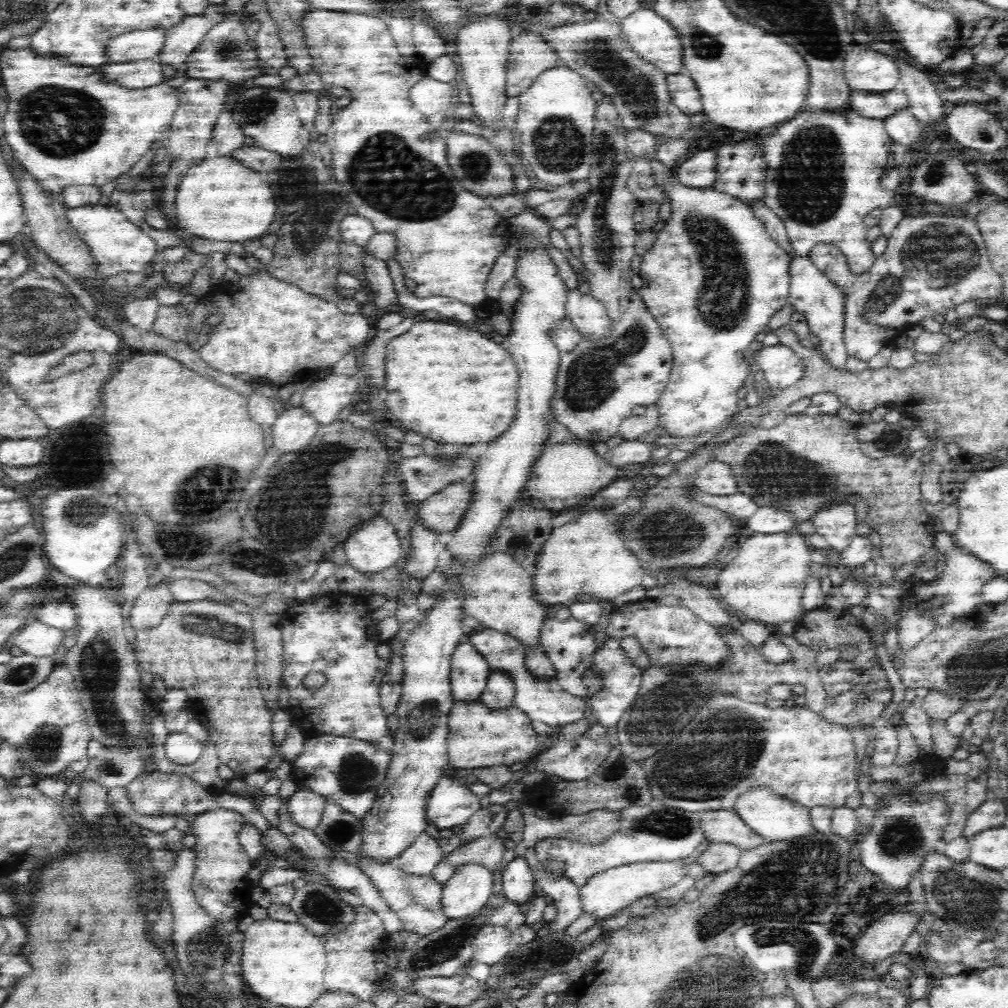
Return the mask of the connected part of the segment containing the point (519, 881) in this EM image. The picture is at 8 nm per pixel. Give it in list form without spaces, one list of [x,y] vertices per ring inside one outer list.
[[[518,855],[503,868],[503,893],[508,900],[522,904],[526,908],[528,898],[533,897],[535,871],[525,859],[525,855]]]

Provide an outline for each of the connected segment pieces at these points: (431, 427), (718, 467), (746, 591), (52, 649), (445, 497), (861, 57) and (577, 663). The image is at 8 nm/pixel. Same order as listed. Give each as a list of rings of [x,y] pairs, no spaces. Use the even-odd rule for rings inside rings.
[[[416,322],[406,334],[394,338],[387,346],[386,410],[389,419],[404,430],[424,434],[443,444],[484,444],[494,441],[506,428],[516,410],[516,368],[508,352],[484,334],[454,324]]]
[[[718,460],[709,462],[699,470],[695,485],[697,490],[708,496],[731,496],[737,491],[737,482],[730,465]]]
[[[792,530],[776,534],[748,534],[748,540],[744,540],[737,551],[738,556],[724,565],[712,588],[718,599],[725,606],[730,606],[733,614],[744,614],[745,619],[761,622],[772,629],[785,622],[798,622],[807,612],[802,608],[802,597],[810,570],[816,569],[811,559],[812,546],[808,537]]]
[[[33,618],[12,637],[16,648],[20,648],[26,654],[44,658],[54,657],[66,636],[64,630],[52,628]]]
[[[472,484],[444,486],[418,506],[418,521],[437,535],[454,531],[471,504],[472,490]]]
[[[860,44],[845,56],[843,75],[851,91],[885,93],[898,88],[900,71],[892,56]]]
[[[548,617],[542,625],[540,640],[546,656],[554,667],[554,680],[560,689],[571,696],[588,699],[586,686],[582,683],[582,672],[590,666],[590,660],[592,660],[592,654],[597,645],[594,625],[572,618],[560,621],[556,617]]]

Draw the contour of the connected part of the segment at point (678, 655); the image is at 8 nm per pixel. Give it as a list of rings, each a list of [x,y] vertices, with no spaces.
[[[655,600],[642,601],[615,607],[606,636],[638,639],[643,652],[650,656],[650,664],[703,664],[718,666],[726,658],[726,643],[717,627],[704,622],[692,611],[680,605],[659,605]]]

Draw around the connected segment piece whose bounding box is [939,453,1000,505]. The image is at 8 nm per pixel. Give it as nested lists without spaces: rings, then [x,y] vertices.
[[[961,453],[955,459],[950,459],[950,462],[942,467],[939,476],[939,485],[943,494],[942,503],[956,505],[960,488],[969,476],[978,471],[990,470],[998,464],[1000,464],[998,454],[996,454],[996,458],[992,458],[992,456],[982,456],[980,458],[968,453]]]

